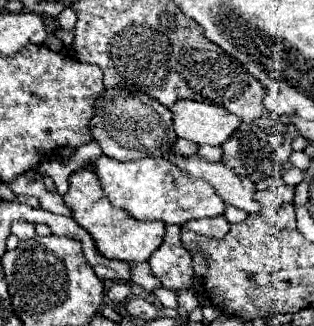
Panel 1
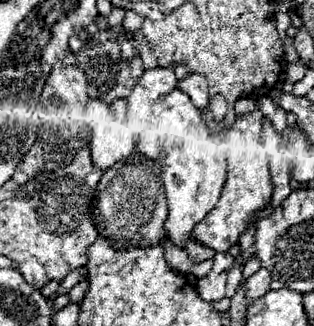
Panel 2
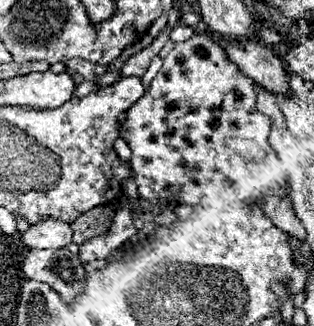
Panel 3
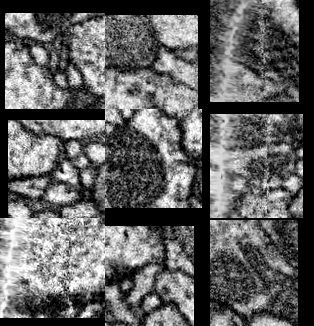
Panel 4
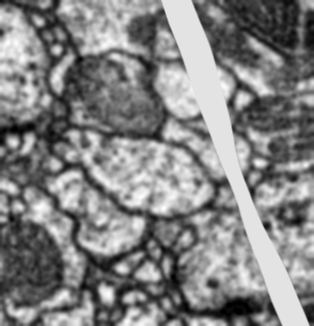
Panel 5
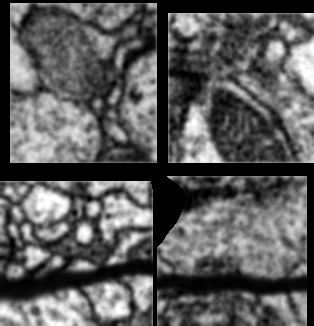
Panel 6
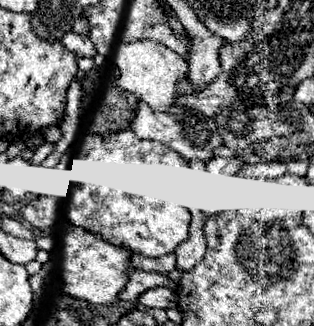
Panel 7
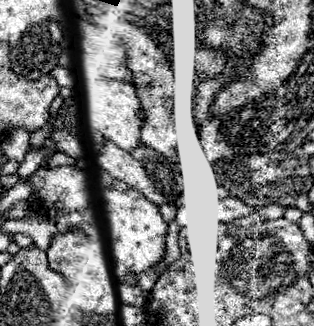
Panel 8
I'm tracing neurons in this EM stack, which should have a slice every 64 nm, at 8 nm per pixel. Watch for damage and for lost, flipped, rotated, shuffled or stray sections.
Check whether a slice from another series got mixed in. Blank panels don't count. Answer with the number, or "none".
3

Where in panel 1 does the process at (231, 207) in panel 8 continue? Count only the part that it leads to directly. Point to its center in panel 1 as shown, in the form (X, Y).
(217, 227)

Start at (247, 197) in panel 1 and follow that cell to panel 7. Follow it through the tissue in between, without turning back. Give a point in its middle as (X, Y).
(191, 134)

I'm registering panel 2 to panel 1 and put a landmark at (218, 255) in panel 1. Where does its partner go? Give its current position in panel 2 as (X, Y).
(225, 81)

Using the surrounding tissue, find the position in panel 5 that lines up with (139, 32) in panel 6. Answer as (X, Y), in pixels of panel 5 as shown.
(37, 128)

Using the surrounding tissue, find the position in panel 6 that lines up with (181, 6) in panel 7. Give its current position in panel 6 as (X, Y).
(280, 132)

